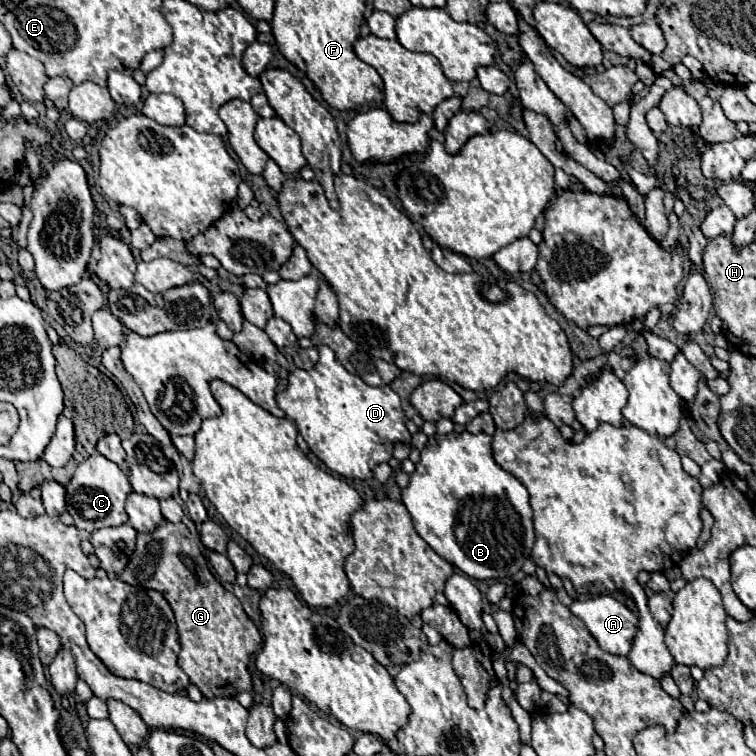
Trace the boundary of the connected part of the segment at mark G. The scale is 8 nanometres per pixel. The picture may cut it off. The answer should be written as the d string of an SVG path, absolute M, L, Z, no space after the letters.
M164 521L156 531L140 533L132 559L118 577L132 587L154 589L166 597L166 601L170 603L170 607L174 611L176 627L178 627L178 635L180 635L178 665L188 675L190 683L202 691L204 697L214 699L214 697L218 697L218 693L220 693L220 697L234 697L236 693L250 691L252 677L248 673L248 663L250 663L250 657L254 655L254 651L260 647L262 635L256 629L256 625L248 619L248 615L244 613L238 597L234 593L226 591L220 585L220 581L216 581L216 577L208 569L204 555L200 553L198 545L196 545L192 533L188 531L188 527L184 523L174 525L174 523Z

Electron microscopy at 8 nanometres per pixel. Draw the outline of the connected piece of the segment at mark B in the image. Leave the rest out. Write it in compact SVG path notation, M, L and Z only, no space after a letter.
M448 433L432 435L422 449L422 457L416 463L416 471L410 475L410 483L402 489L402 503L406 505L416 533L452 567L472 579L508 579L518 573L524 561L530 557L534 545L532 509L528 503L526 487L496 465L492 457L492 437L486 433L472 435Z

